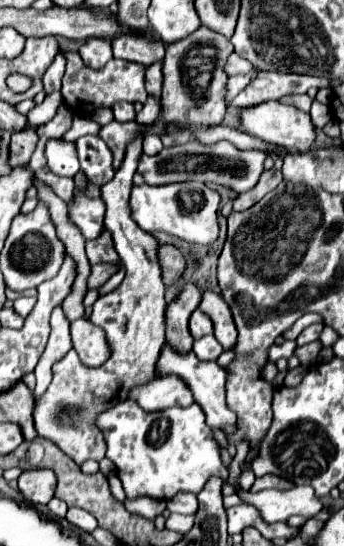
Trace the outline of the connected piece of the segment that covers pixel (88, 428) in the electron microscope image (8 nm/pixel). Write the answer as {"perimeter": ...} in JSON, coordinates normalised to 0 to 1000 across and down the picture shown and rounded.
{"perimeter":[[[401,247],[401,255],[366,269],[360,295],[331,328],[320,328],[308,342],[291,342],[291,361],[308,375],[302,419],[326,427],[331,452],[349,467],[355,489],[366,493],[360,515],[326,537],[291,544],[273,555],[273,570],[262,577],[262,588],[308,606],[326,650],[291,672],[250,672],[238,661],[227,661],[221,643],[198,643],[192,654],[157,668],[157,694],[99,749],[99,778],[110,797],[163,811],[227,852],[250,841],[302,841],[308,811],[297,804],[297,793],[273,782],[285,756],[297,756],[308,745],[326,745],[331,738],[372,731],[384,709],[442,698],[459,650],[483,628],[483,551],[471,500],[453,474],[459,441],[448,430],[413,423],[390,408],[372,372],[384,324],[395,317],[407,284],[413,247]]]}

